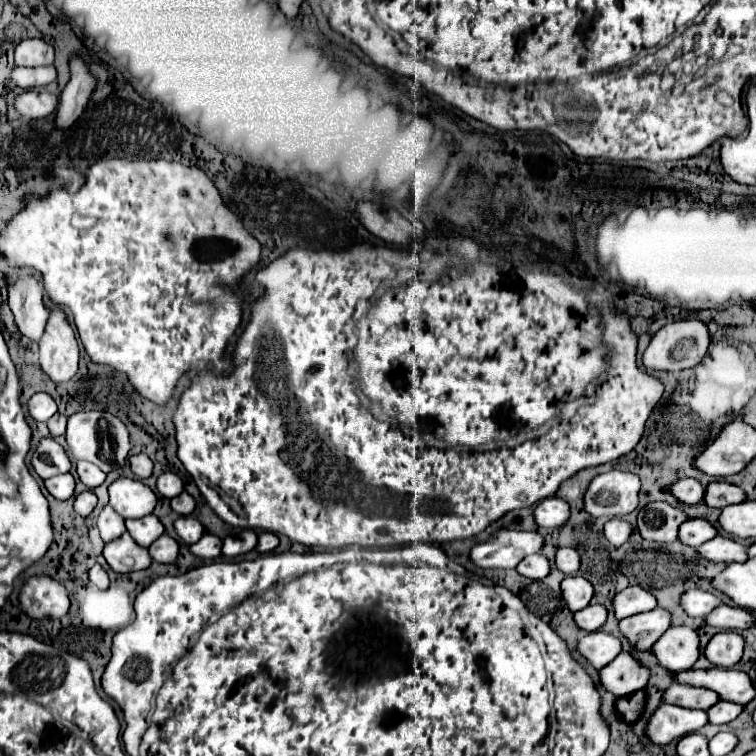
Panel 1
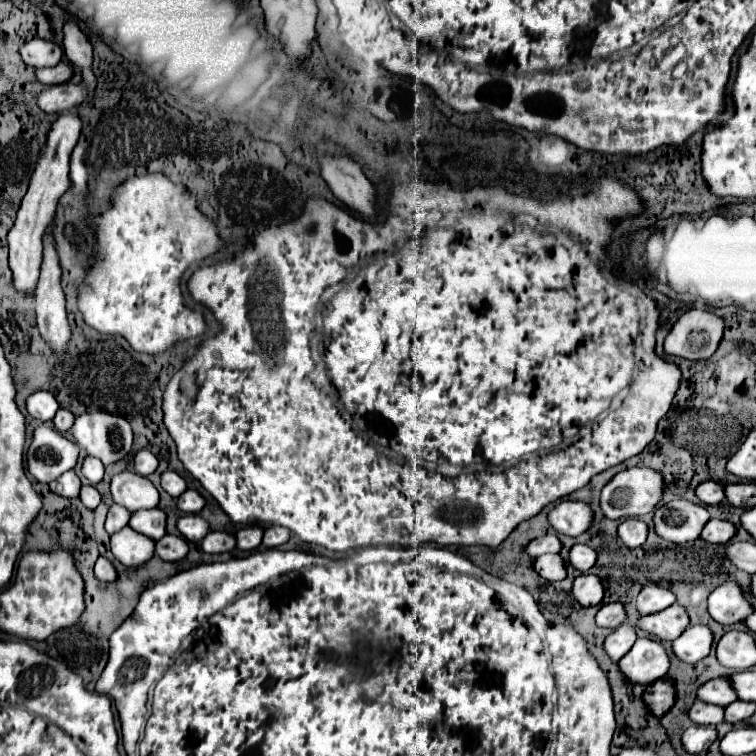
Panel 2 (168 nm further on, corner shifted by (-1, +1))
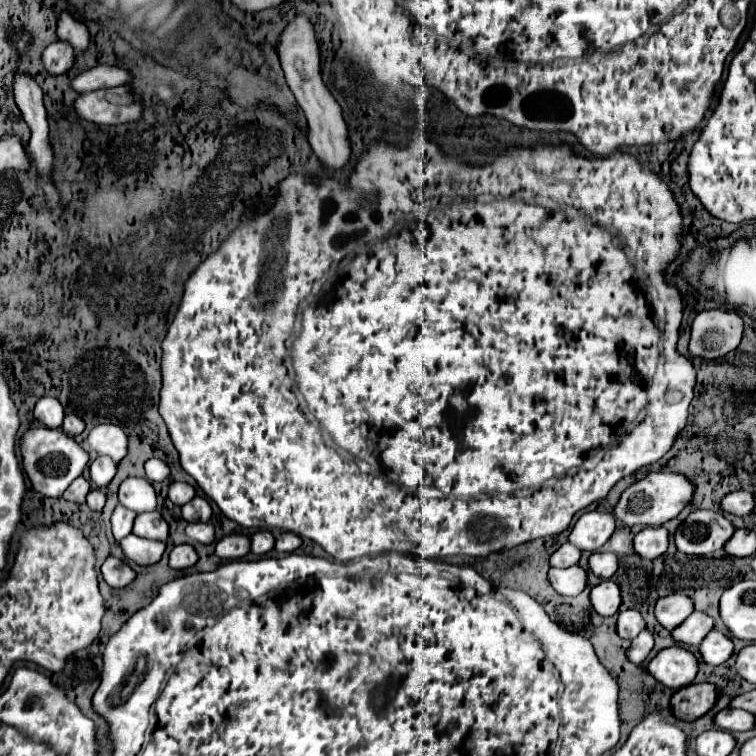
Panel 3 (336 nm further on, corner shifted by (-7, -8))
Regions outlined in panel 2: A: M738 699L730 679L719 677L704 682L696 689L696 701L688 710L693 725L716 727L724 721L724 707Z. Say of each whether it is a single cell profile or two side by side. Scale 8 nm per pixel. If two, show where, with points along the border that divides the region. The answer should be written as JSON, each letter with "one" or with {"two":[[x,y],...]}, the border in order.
{"A":{"two":[[696,699],[710,703],[723,707]]}}

